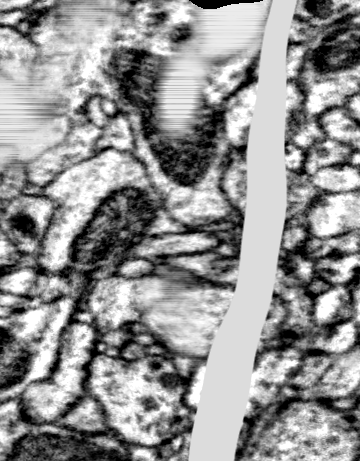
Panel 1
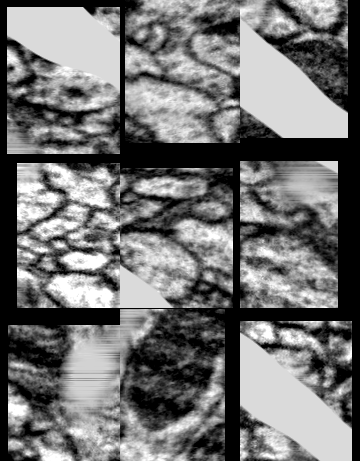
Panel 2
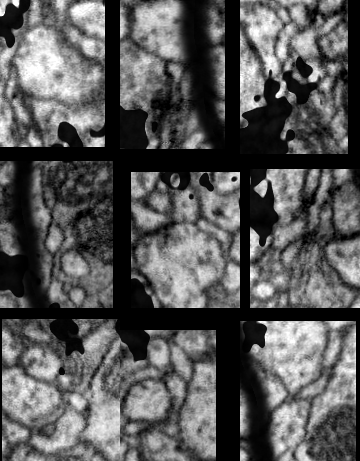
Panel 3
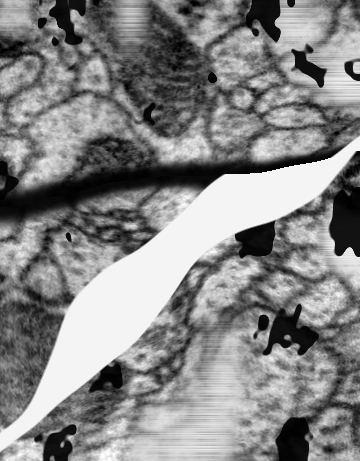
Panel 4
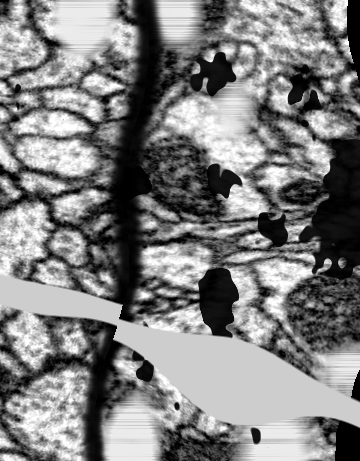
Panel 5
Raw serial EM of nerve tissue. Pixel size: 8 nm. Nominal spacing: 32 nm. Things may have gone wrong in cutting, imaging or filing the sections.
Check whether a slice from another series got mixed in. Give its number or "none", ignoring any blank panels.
3

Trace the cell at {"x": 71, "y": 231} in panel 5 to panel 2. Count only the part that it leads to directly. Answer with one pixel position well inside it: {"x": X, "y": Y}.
{"x": 273, "y": 442}

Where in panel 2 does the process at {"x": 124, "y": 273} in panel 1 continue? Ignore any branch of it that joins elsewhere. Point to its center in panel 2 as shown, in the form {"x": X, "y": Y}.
{"x": 207, "y": 209}

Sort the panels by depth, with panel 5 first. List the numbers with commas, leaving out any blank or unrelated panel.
5, 4, 1, 2

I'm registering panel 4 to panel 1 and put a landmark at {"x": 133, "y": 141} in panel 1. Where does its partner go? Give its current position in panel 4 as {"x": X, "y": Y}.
{"x": 111, "y": 89}

